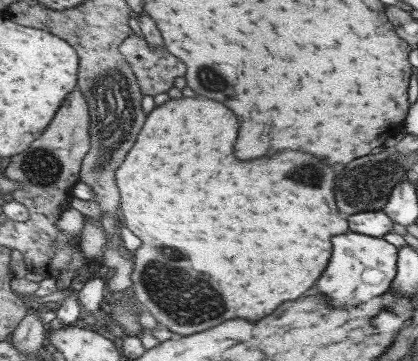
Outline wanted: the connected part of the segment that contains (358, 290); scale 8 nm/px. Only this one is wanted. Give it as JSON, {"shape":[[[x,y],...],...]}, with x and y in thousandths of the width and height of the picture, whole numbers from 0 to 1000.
{"shape":[[[833,637],[811,654],[797,654],[792,676],[797,693],[787,731],[773,748],[763,781],[754,781],[763,814],[778,814],[787,825],[787,842],[806,853],[825,842],[849,848],[921,812],[933,798],[935,778],[947,762],[950,690],[916,657],[897,659]]]}

